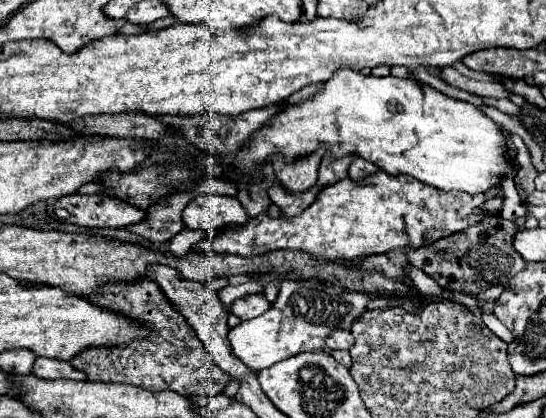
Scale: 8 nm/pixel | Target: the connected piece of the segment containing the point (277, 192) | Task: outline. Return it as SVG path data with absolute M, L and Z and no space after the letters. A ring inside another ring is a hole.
M275 183L267 193L269 193L271 201L281 207L283 215L297 215L297 213L305 211L309 207L309 203L313 203L313 199L317 197L319 191L321 191L321 187L313 185L313 189L307 189L305 195L301 195L301 193L291 195L289 191L283 191L283 187L279 183Z

